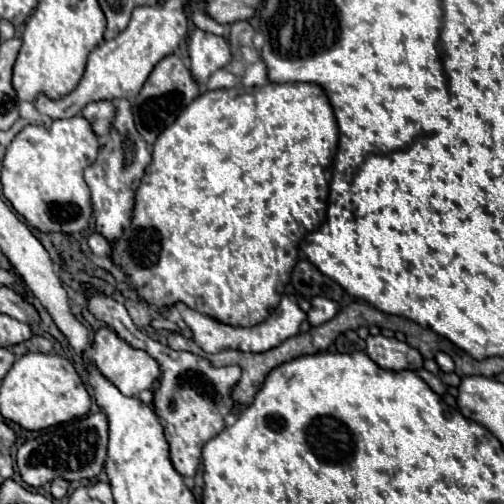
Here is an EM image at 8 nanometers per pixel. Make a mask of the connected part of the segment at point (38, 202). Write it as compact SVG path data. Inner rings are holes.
M84 117L58 119L50 125L28 125L24 127L8 145L4 167L2 167L2 191L10 201L14 211L24 217L24 221L38 229L40 233L78 233L88 229L92 217L90 191L82 177L82 171L96 159L98 139L90 129L90 123Z

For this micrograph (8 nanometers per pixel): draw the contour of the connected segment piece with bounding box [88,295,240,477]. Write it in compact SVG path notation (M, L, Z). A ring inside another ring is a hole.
M90 295L88 309L102 323L110 325L110 329L114 329L118 337L122 337L128 345L134 345L134 349L142 349L150 353L150 357L158 361L160 379L158 379L158 389L154 391L154 413L160 425L164 427L164 435L170 445L170 459L172 459L174 469L182 477L194 477L198 463L200 463L202 445L224 429L224 417L230 413L234 405L228 395L232 387L236 385L236 381L240 379L240 367L236 365L212 367L206 359L194 353L172 351L170 347L150 339L144 331L140 331L132 323L124 305L104 295Z

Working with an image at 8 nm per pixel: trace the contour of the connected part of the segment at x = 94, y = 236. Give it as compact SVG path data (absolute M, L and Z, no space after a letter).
M92 231L88 235L88 245L90 249L96 253L96 255L102 255L102 257L110 257L110 247L108 247L108 241L98 233L98 231Z

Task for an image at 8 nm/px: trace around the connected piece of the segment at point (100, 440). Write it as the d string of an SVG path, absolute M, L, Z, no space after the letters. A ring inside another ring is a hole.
M102 411L48 429L42 437L46 437L46 443L38 443L36 439L32 439L26 441L16 453L18 473L26 485L42 487L44 483L50 483L58 477L66 481L92 479L102 471L108 445L108 421Z

